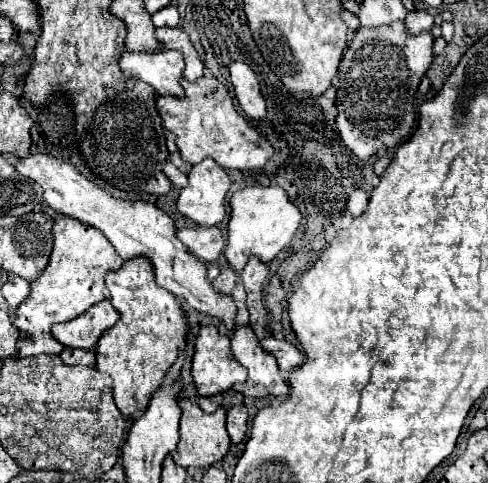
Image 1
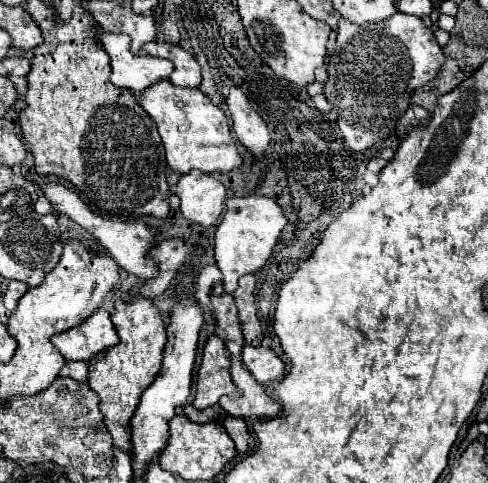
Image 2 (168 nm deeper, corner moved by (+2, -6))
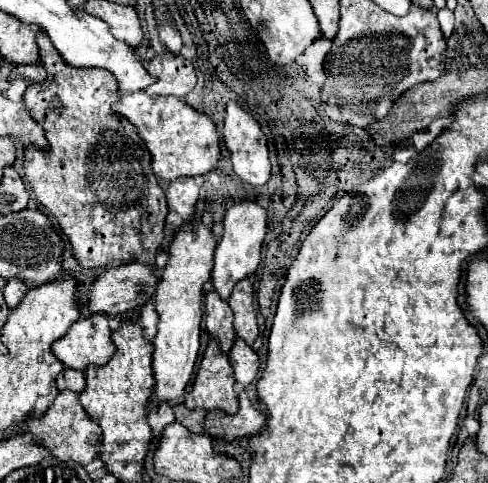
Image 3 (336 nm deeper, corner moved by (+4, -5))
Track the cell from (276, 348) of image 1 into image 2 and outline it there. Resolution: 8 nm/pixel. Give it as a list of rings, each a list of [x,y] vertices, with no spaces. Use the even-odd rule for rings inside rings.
[[[245,346],[241,360],[261,384],[275,382],[285,376],[285,362],[271,348]]]

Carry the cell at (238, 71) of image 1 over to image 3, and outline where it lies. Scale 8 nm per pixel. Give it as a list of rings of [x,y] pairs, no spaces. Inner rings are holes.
[[[229,101],[227,105],[227,115],[225,115],[225,125],[223,125],[223,141],[225,147],[231,153],[233,161],[233,171],[249,185],[261,187],[269,181],[271,177],[271,163],[269,163],[269,151],[267,151],[267,139],[259,127],[259,123],[253,119],[253,115],[245,109],[241,109],[235,101]]]

